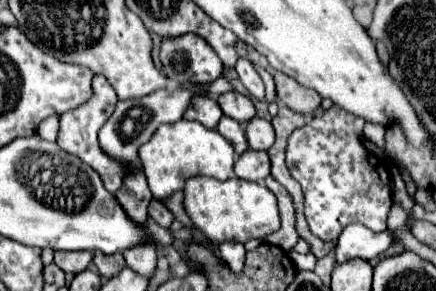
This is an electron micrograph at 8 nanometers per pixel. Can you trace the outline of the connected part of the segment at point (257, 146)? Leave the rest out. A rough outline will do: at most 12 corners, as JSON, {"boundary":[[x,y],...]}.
{"boundary":[[254,116],[246,124],[252,150],[268,150],[274,130],[268,120]]}

